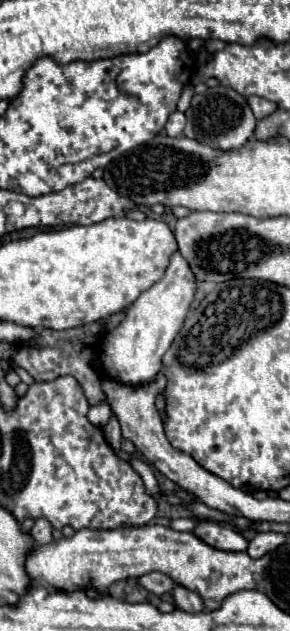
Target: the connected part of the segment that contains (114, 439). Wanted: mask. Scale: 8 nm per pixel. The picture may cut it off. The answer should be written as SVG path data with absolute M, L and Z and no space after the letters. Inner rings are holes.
M112 415L110 420L108 421L108 424L104 427L103 432L110 446L114 450L120 450L122 434L120 424L115 415Z

